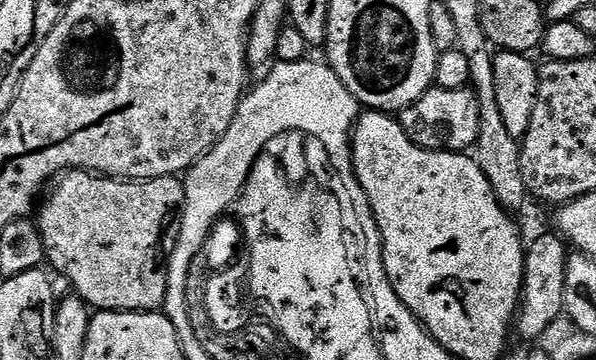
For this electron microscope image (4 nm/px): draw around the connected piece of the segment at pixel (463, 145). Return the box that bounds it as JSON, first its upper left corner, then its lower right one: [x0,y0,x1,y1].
[398,86,478,152]

